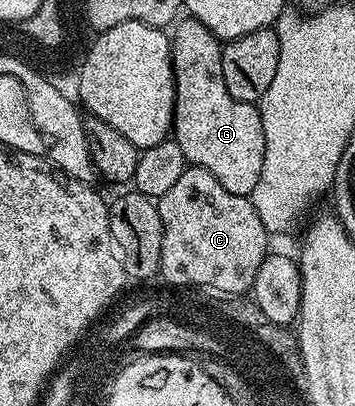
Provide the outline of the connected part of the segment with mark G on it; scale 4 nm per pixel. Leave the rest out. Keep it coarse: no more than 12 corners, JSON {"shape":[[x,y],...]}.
{"shape":[[171,34],[172,137],[186,163],[252,195],[263,120],[223,84],[222,41]]}

